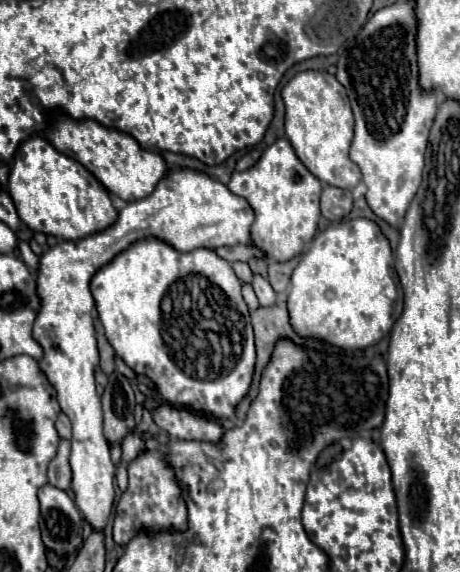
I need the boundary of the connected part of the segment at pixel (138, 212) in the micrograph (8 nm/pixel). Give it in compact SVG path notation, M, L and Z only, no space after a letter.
M176 169L170 171L148 197L126 203L126 207L118 211L118 221L112 227L78 241L60 241L40 257L36 279L42 307L34 323L34 339L44 347L40 369L56 387L60 409L72 421L72 491L76 507L92 531L100 533L108 525L114 505L116 467L110 459L110 447L102 433L100 397L94 385L98 349L92 325L94 297L90 293L90 279L100 267L108 265L118 253L128 249L138 239L154 237L182 253L200 247L218 249L222 245L248 243L252 221L254 211L244 197L234 195L226 185L200 171Z

